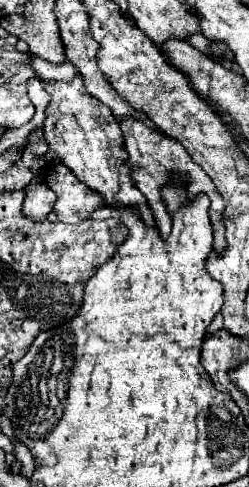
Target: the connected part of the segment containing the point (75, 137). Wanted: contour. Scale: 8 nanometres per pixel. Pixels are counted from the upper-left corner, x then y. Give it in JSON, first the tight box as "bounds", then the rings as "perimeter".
{"bounds":[43,73,155,225],"perimeter":[[[79,73],[71,81],[43,81],[43,89],[51,97],[45,109],[47,119],[43,125],[49,151],[57,153],[59,159],[77,175],[77,179],[101,193],[105,205],[137,205],[141,219],[147,225],[155,225],[145,197],[141,195],[141,191],[137,191],[137,187],[133,187],[131,169],[125,165],[127,151],[123,145],[123,135],[113,113],[101,101],[87,93]]]}

